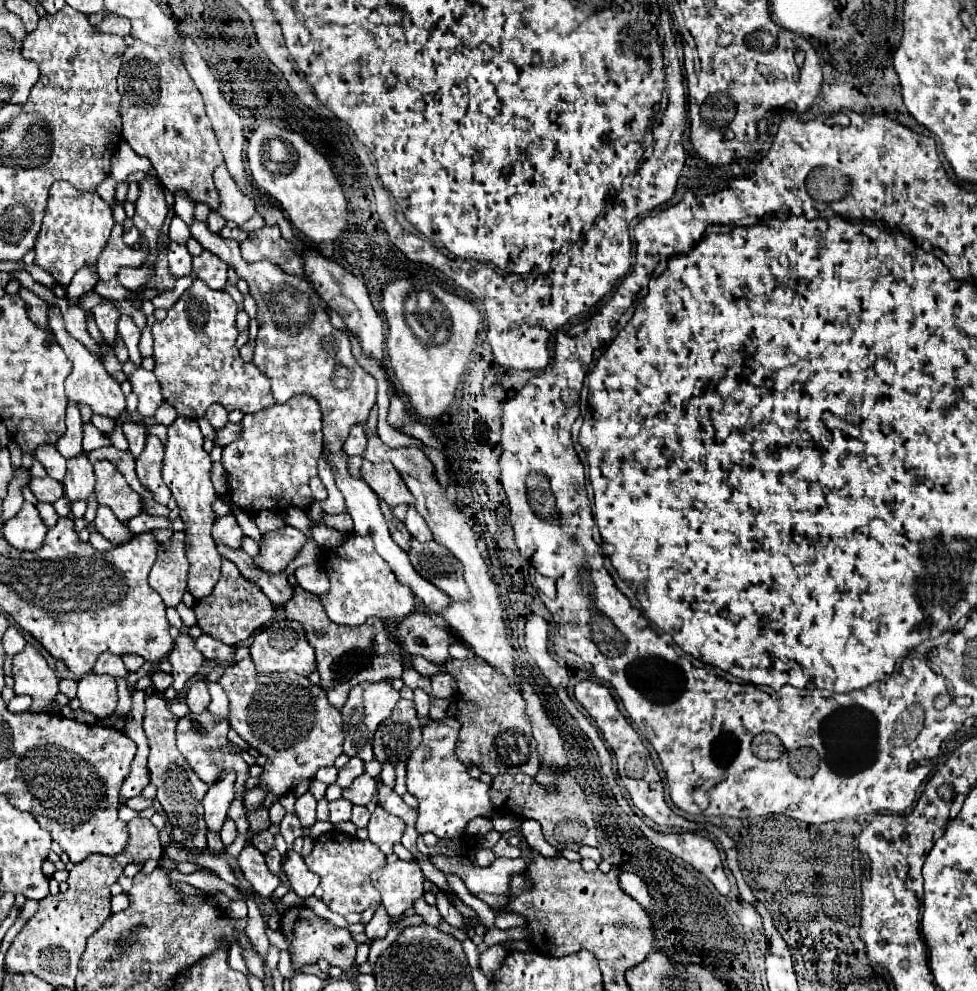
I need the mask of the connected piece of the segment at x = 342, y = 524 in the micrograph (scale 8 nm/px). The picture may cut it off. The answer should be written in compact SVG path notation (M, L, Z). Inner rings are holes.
M342 512L342 514L338 514L338 516L328 516L328 518L324 520L324 524L330 526L330 528L336 528L336 530L340 530L340 532L350 532L350 518L348 518L346 512Z

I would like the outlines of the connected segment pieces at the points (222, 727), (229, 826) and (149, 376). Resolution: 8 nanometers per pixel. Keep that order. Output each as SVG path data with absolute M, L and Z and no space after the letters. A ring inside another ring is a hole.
M190 712L190 714L182 716L182 718L178 718L176 734L178 734L180 752L188 760L190 768L202 778L202 782L212 784L212 782L216 782L218 774L222 774L224 770L236 770L236 796L244 796L244 792L246 792L244 782L248 778L248 764L242 760L240 754L220 752L222 746L230 744L228 738L226 738L226 734L228 734L228 724L226 722L214 722L210 712L200 712L200 714Z
M226 818L226 822L222 824L222 830L220 830L220 838L222 838L222 842L224 842L224 846L230 846L232 842L234 842L234 838L236 838L236 824L234 824L234 820L232 818Z
M126 360L122 364L122 372L132 374L130 384L132 384L132 390L136 392L136 396L138 397L138 412L145 417L154 416L156 410L158 410L158 406L164 402L164 398L160 394L160 384L156 382L154 372L148 372L142 366L136 366L132 360ZM150 396L154 400L150 400Z

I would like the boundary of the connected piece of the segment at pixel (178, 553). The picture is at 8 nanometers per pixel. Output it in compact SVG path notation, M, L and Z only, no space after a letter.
M174 532L160 544L156 564L150 572L150 586L162 596L166 606L178 606L186 592L188 560L184 554L184 534Z

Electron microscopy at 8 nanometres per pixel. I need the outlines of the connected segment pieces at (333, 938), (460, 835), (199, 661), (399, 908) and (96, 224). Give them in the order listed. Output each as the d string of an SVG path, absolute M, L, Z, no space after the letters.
M300 906L300 908L290 908L282 920L282 934L290 940L290 948L292 948L292 966L300 968L304 964L314 964L318 958L324 958L326 962L330 962L330 966L338 966L344 972L354 964L354 956L356 956L356 942L352 940L352 934L348 930L336 928L332 924L324 924L322 920L314 918L314 912Z
M450 716L444 720L428 720L422 728L422 742L408 760L406 786L418 800L416 830L420 834L432 832L442 840L464 840L466 824L476 816L492 816L488 798L488 784L470 778L466 766L454 754L460 724Z
M180 634L174 640L174 648L168 654L168 662L172 664L172 678L174 690L182 692L184 684L196 676L204 664L204 656L194 648L194 640L188 634Z
M396 860L370 874L370 878L392 918L402 916L424 894L424 874L416 862Z
M60 180L54 182L48 198L46 216L40 228L40 236L36 236L34 244L34 264L44 268L48 274L56 278L60 286L68 286L72 276L86 264L96 266L100 252L106 248L110 238L110 230L114 226L112 208L104 202L96 192L78 192L72 184Z

